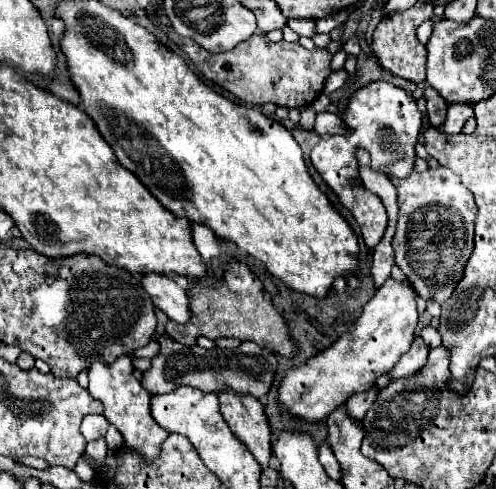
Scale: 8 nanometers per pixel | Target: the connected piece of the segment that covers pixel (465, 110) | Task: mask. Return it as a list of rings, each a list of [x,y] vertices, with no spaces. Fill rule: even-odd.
[[[452,104],[448,106],[448,116],[446,116],[446,122],[438,128],[440,132],[446,132],[446,134],[454,134],[454,132],[460,132],[464,122],[474,116],[474,106],[468,106],[468,104]]]

